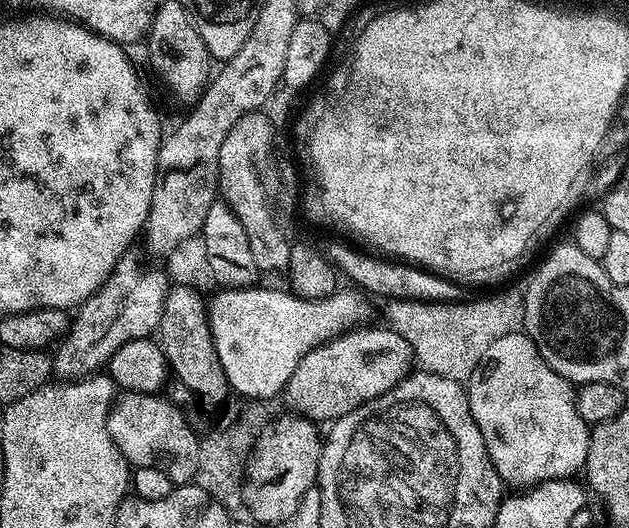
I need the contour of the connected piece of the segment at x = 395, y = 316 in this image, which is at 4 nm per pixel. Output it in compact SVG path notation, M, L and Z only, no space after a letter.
M521 287L508 288L488 298L470 299L469 302L414 302L412 300L393 300L388 303L388 327L400 333L412 348L413 357L425 372L433 372L442 378L466 382L485 354L487 347L506 334L519 332L524 327L525 296Z

